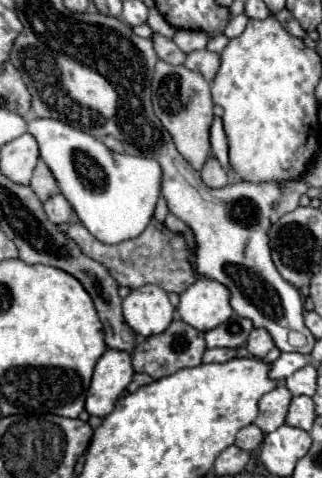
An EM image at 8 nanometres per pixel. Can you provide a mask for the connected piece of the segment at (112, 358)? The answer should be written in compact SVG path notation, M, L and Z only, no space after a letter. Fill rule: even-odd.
M106 350L94 368L92 384L86 394L86 412L106 418L114 410L118 396L132 382L132 376L132 356L120 350Z

